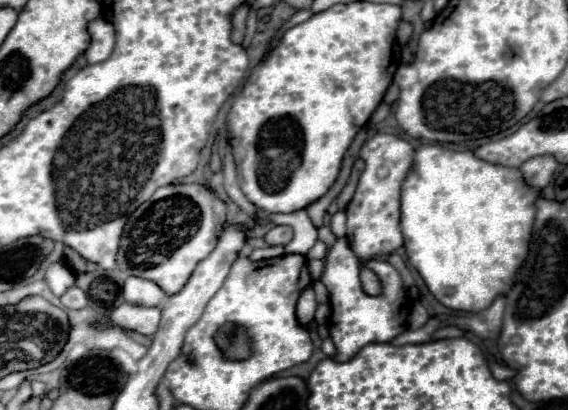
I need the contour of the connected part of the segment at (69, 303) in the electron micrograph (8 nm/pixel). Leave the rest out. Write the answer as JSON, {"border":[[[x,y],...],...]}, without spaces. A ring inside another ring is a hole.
{"border":[[[72,286],[72,288],[68,288],[68,290],[62,294],[60,302],[62,302],[62,306],[68,308],[68,310],[78,310],[78,308],[86,308],[86,306],[88,306],[88,296],[86,296],[80,288]]]}

